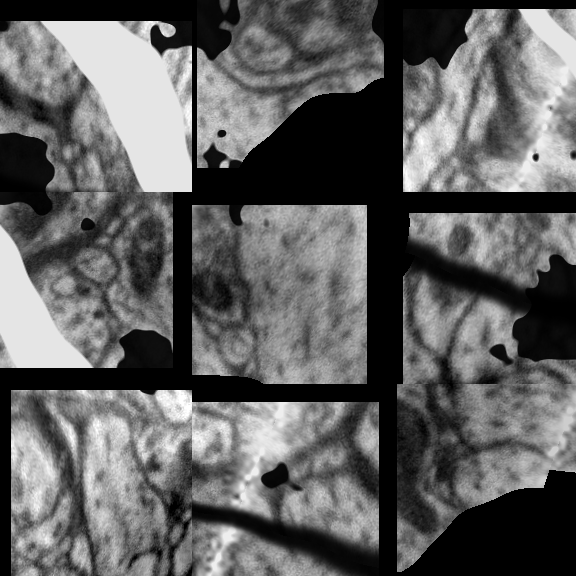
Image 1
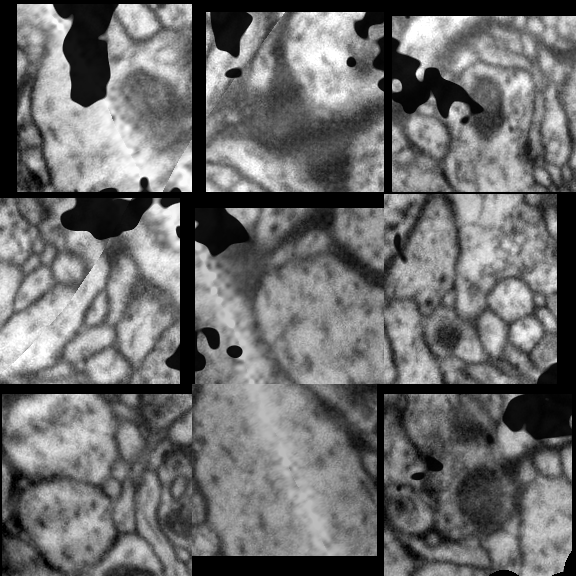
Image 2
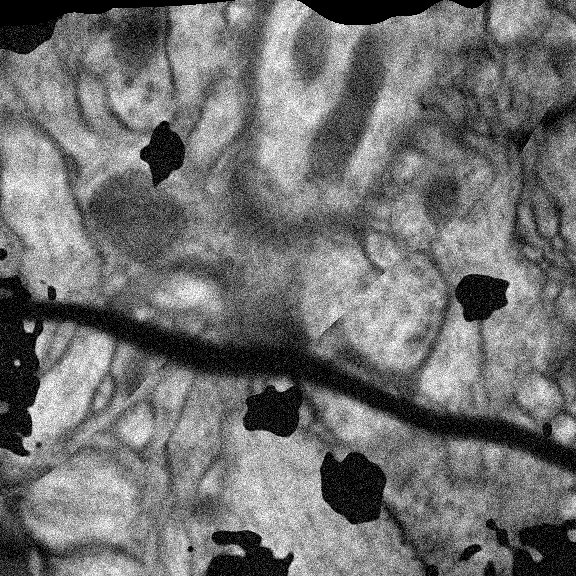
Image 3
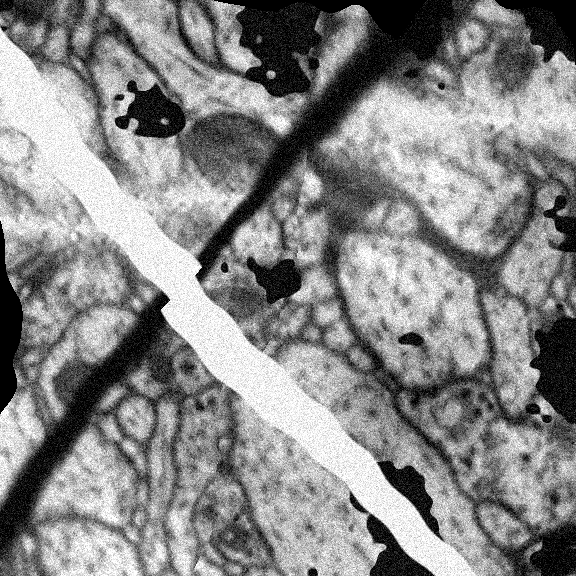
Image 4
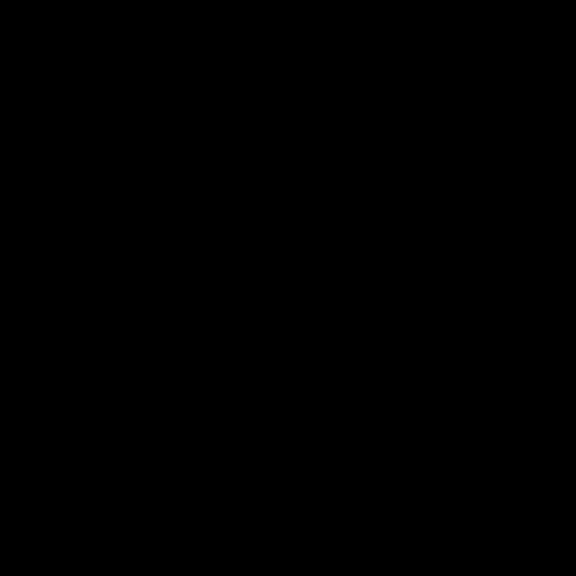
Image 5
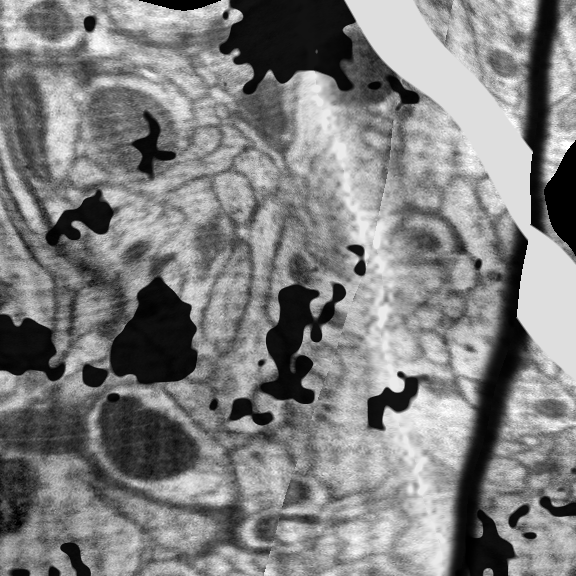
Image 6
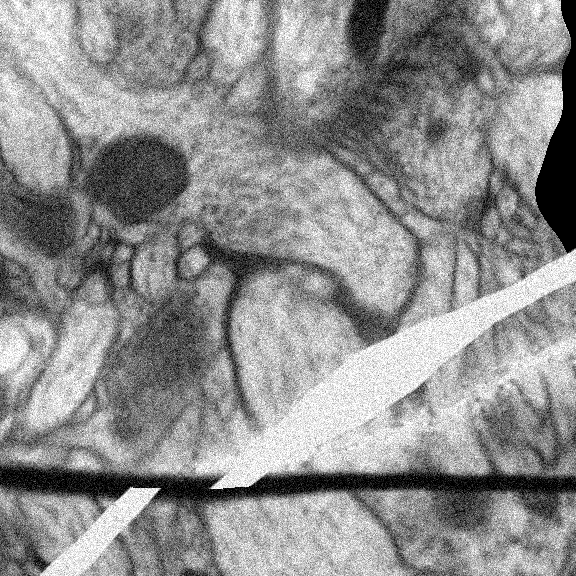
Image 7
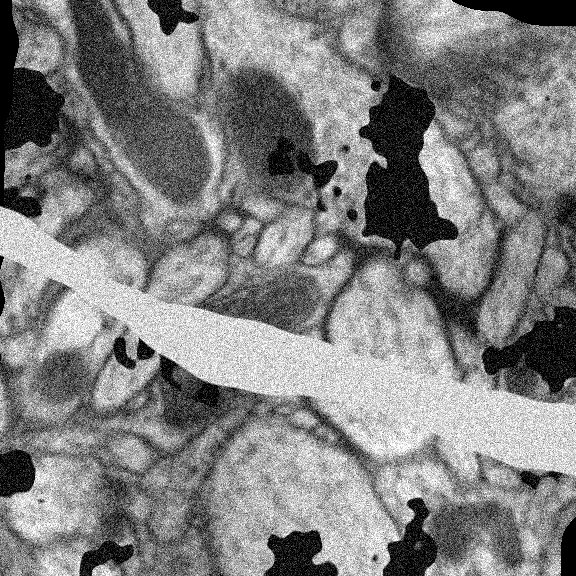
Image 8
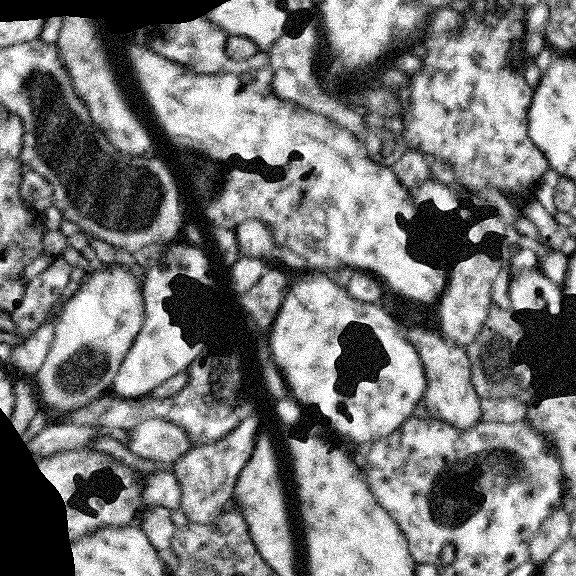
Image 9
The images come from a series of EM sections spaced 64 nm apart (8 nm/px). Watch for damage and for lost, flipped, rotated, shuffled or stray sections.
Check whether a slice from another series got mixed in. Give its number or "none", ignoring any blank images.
6

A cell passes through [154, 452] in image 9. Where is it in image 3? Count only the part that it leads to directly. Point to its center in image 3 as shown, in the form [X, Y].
[139, 426]

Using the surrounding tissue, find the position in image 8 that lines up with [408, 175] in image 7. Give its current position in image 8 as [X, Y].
[516, 157]

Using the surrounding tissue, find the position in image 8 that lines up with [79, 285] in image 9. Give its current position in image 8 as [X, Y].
[94, 224]

